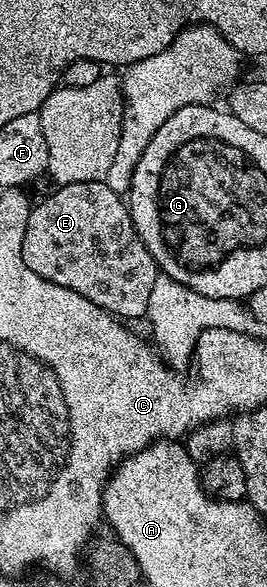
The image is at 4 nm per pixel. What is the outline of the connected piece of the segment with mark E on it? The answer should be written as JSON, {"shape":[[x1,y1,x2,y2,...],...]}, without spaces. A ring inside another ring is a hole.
{"shape":[[103,180,57,186,54,191,30,209,27,228,19,235,27,268,59,288,79,292,118,320,144,319,159,271,135,232,126,199]]}

